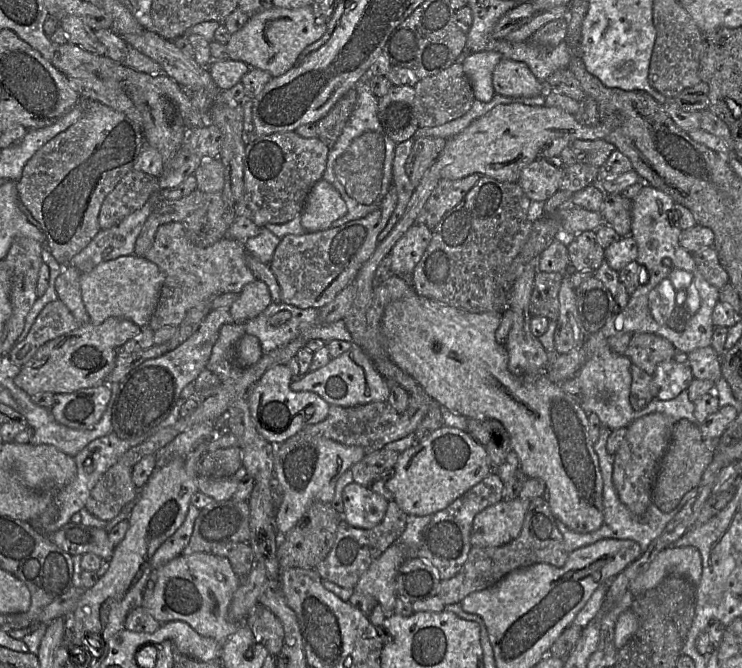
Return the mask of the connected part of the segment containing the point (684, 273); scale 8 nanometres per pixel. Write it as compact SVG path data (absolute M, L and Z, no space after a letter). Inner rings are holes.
M644 184L639 194L632 200L631 205L631 236L638 246L637 263L641 265L642 270L647 273L647 281L644 285L639 286L630 296L627 306L614 314L596 334L587 336L582 346L565 354L549 353L549 363L545 368L545 373L553 383L560 383L568 379L573 379L585 362L589 359L597 344L601 340L617 334L623 333L649 333L655 334L668 340L679 355L686 356L689 353L711 346L714 325L712 322L712 312L715 305L719 301L719 289L710 285L697 269L693 255L683 249L679 243L681 230L678 226L672 225L676 223L674 212L674 200L664 192ZM683 296L683 303L677 305L676 297ZM672 316L672 323L677 324L678 321L688 320L683 331L676 331L667 325Z

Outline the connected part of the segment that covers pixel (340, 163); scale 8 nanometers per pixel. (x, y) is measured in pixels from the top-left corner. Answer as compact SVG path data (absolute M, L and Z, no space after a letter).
M365 74L354 86L357 92L355 108L341 135L329 150L322 179L335 187L347 206L346 214L335 220L331 228L363 218L374 211L393 183L398 200L386 226L378 235L378 244L386 238L400 220L415 189L405 171L405 164L415 139L412 137L397 144L384 132L377 116L378 98L370 88L369 77Z

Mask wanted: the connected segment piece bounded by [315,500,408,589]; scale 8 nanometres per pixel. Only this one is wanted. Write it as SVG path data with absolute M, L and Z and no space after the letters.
M394 500L388 501L382 521L371 529L353 527L343 518L340 520L335 541L328 555L316 565L320 577L342 588L354 589L360 576L391 544L401 536L406 528L408 515L401 510Z

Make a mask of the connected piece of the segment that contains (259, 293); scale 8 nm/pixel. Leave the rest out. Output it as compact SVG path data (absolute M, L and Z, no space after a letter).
M256 279L242 288L229 311L234 322L246 322L260 315L271 302L268 286Z

